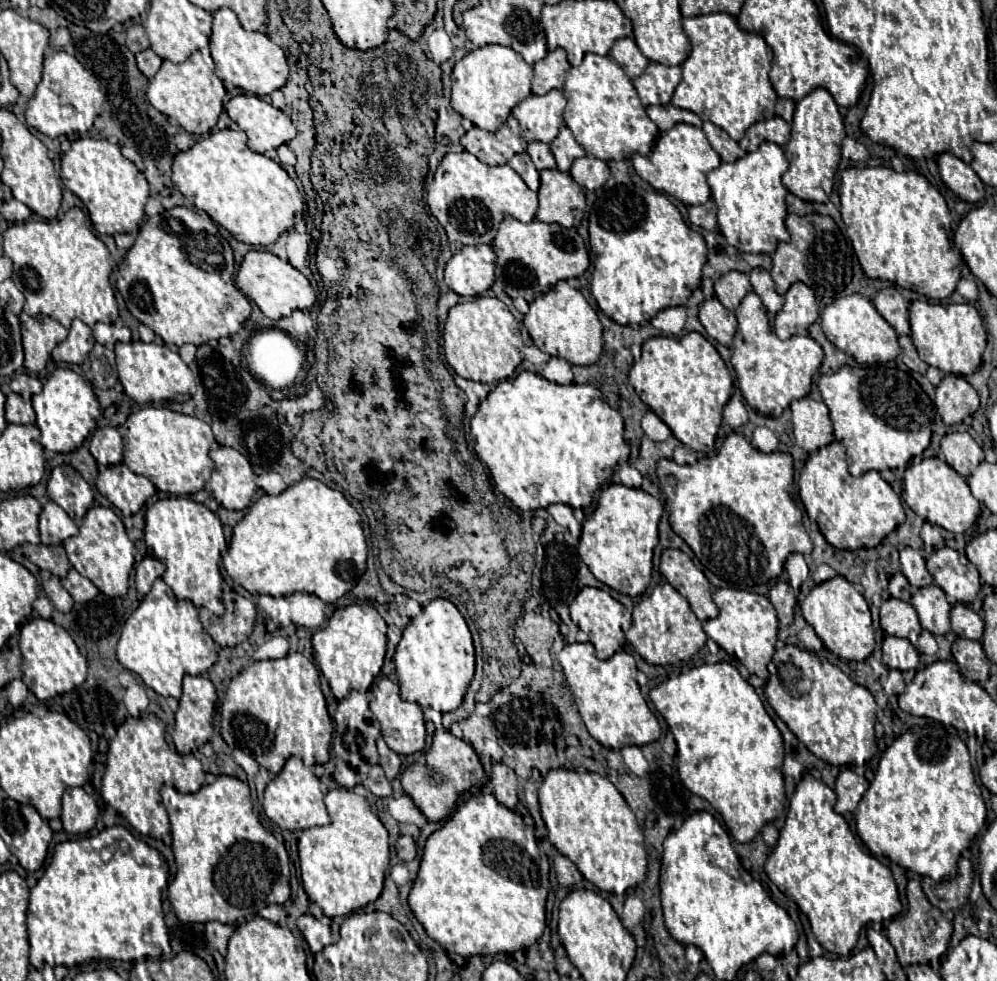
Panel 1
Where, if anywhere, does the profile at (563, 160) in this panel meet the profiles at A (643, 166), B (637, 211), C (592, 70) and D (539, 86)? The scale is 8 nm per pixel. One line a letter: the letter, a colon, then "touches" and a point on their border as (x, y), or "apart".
A: apart
B: apart
C: touches (574, 138)
D: apart

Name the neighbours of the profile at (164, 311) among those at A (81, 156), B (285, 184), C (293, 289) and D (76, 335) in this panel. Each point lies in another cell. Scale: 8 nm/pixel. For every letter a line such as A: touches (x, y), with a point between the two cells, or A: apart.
A: touches (139, 226)
B: touches (209, 217)
C: touches (237, 286)
D: apart

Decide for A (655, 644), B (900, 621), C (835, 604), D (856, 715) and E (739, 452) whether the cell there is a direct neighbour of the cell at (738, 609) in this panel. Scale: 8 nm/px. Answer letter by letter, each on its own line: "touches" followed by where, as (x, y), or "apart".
A: touches (703, 630)
B: apart
C: apart
D: touches (768, 663)
E: touches (740, 588)

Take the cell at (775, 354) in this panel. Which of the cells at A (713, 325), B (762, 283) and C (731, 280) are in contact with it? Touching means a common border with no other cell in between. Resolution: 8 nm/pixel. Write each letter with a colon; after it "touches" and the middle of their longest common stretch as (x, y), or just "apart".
A: touches (735, 330)
B: touches (760, 299)
C: touches (742, 299)

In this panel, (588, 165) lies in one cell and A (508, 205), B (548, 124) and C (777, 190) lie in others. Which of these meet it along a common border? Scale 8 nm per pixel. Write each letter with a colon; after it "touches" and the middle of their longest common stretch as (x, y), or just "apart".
A: apart
B: apart
C: apart

